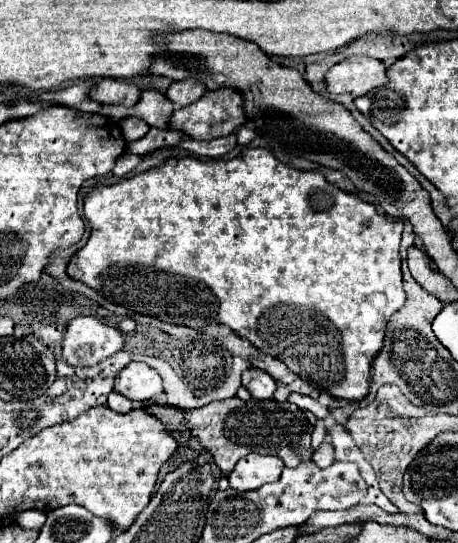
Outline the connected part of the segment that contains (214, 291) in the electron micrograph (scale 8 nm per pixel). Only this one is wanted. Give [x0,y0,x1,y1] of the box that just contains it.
[68,149,406,401]

